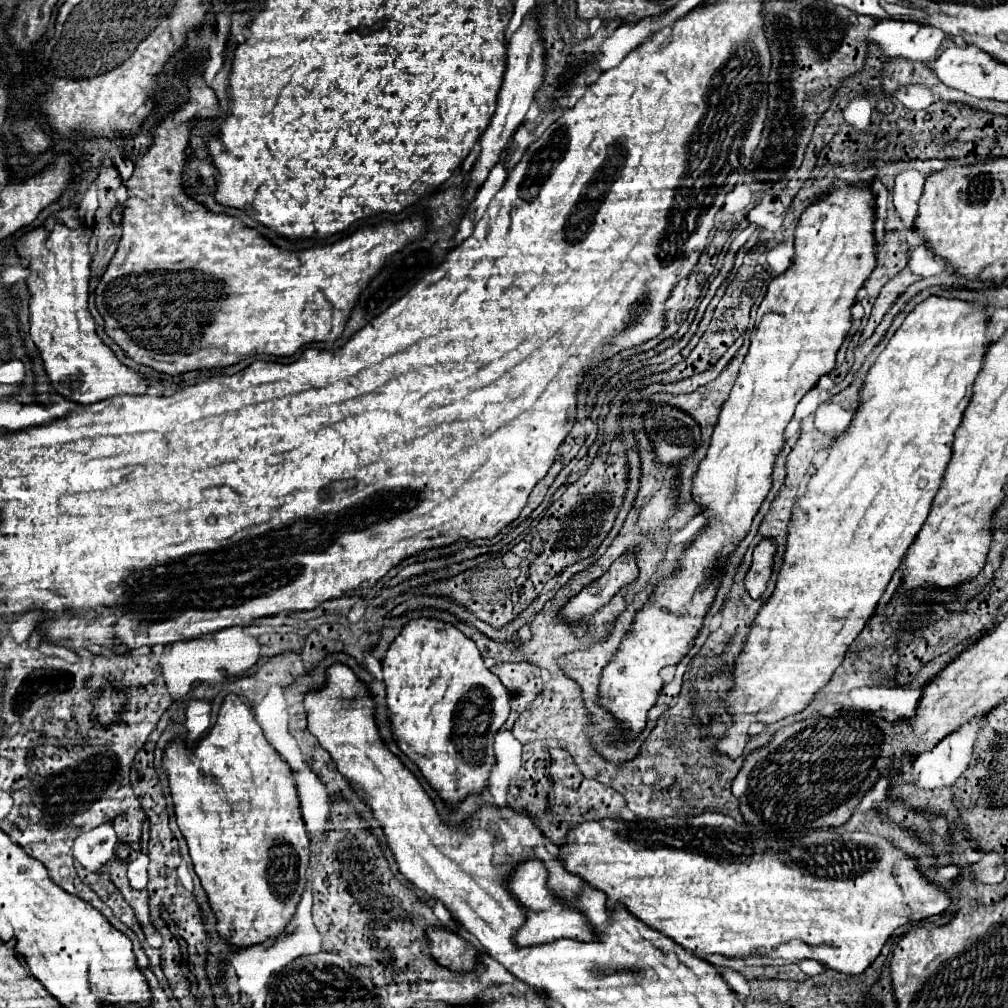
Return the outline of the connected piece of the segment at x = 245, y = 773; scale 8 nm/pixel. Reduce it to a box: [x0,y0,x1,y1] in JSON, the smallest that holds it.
[164,695,310,949]

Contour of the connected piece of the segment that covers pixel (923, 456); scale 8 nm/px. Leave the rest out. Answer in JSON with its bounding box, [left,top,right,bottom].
[716,297,988,759]

